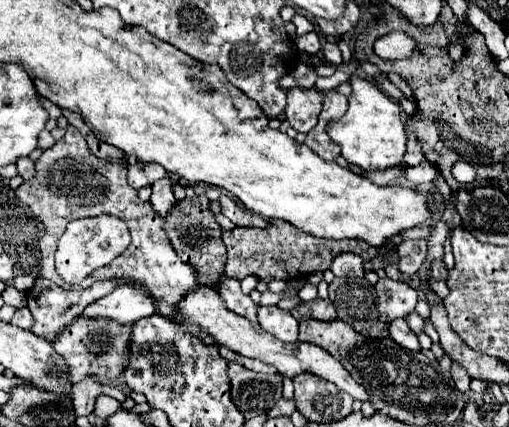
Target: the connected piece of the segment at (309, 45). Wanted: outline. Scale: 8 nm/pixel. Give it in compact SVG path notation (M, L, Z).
M312 31L312 33L306 33L302 37L296 37L296 45L300 51L304 51L308 55L316 55L320 51L320 37L316 31Z

